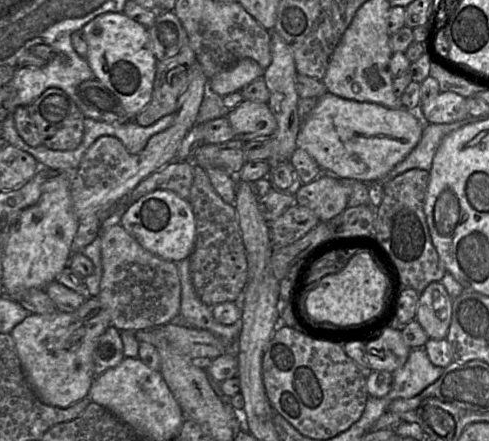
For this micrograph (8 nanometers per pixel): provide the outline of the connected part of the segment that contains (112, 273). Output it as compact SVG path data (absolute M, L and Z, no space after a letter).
M117 224L117 225L113 225L111 227L109 227L106 231L103 232L103 234L101 235L101 263L102 263L102 278L100 281L100 290L99 293L97 295L97 297L92 297L92 298L98 298L100 300L100 302L104 305L104 307L107 309L107 311L109 312L110 315L110 319L111 319L111 326L114 326L115 328L117 328L119 331L123 331L123 330L132 330L132 331L138 331L138 330L146 330L146 329L151 329L151 328L155 328L155 327L160 327L163 325L166 325L170 322L172 322L176 316L179 314L179 310L180 310L180 280L179 280L179 273L178 273L178 268L176 266L176 263L173 261L169 261L169 260L164 260L156 255L154 255L153 253L149 252L148 250L146 250L145 248L143 248L138 241L132 237L121 225Z

